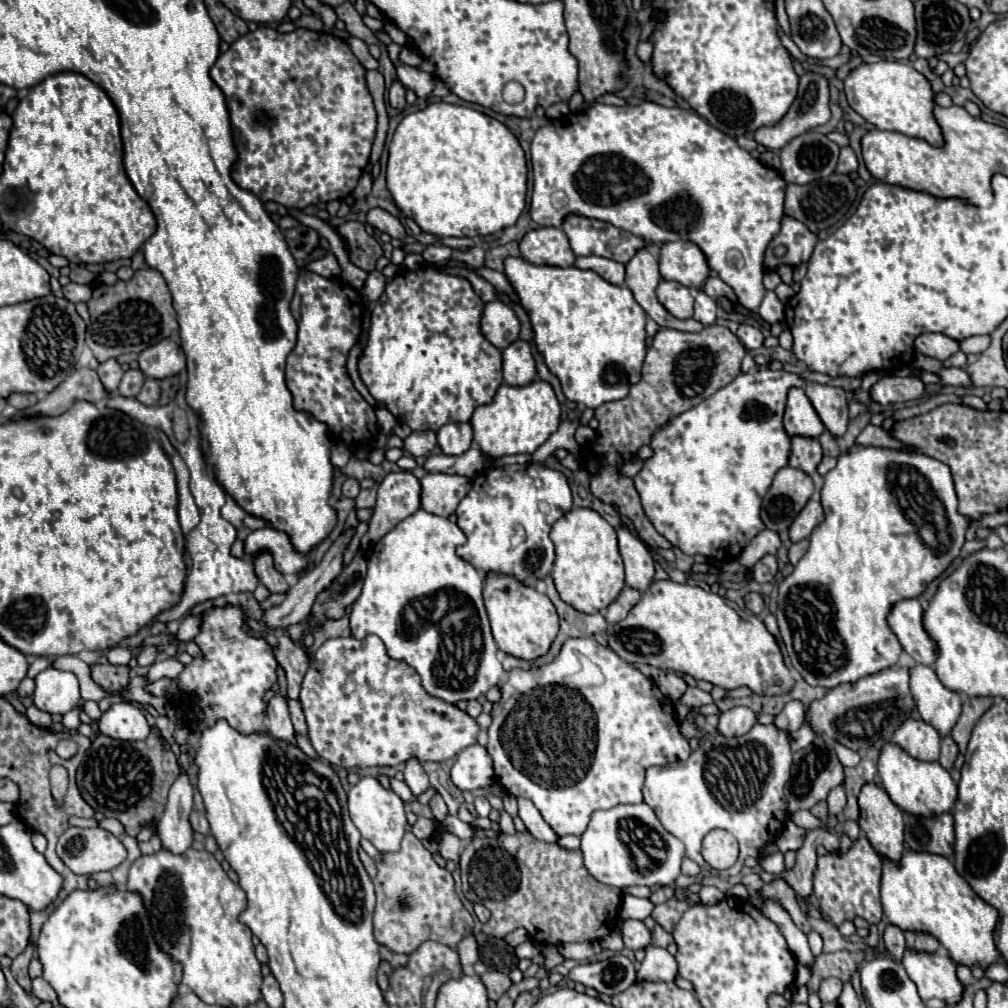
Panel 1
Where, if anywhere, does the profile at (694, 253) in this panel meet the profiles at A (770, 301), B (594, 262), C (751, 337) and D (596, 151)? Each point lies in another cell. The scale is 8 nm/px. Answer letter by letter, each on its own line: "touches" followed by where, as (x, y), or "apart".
A: apart
B: apart
C: apart
D: touches (694, 244)

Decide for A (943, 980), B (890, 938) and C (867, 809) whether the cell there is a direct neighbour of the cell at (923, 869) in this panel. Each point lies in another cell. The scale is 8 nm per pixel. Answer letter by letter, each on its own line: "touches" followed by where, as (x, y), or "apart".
A: touches (949, 956)
B: touches (895, 926)
C: touches (893, 860)

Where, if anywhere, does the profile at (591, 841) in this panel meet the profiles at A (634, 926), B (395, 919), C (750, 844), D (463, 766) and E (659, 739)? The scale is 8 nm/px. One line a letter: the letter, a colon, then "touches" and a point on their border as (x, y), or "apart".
A: apart
B: apart
C: touches (665, 828)
D: apart
E: touches (606, 809)

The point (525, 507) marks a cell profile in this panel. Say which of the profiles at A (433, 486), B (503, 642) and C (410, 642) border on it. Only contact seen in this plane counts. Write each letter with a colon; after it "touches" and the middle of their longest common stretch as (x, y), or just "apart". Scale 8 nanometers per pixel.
A: touches (465, 496)
B: touches (512, 576)
C: touches (463, 544)

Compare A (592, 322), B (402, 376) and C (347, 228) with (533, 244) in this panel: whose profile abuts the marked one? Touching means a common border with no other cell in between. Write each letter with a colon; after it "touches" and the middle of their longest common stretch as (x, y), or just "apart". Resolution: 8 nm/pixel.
A: touches (544, 264)
B: apart
C: apart

